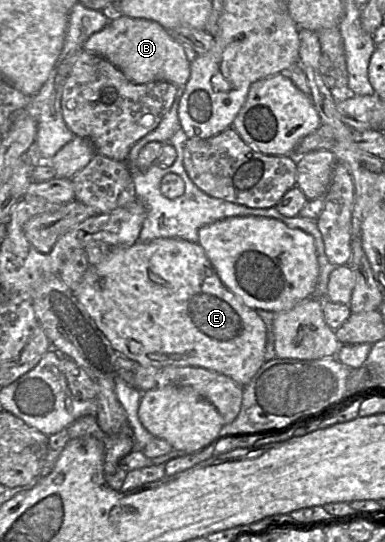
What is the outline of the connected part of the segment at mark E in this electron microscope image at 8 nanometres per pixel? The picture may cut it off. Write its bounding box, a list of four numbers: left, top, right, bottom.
[74,238,267,388]

